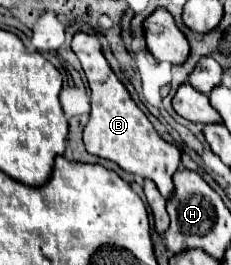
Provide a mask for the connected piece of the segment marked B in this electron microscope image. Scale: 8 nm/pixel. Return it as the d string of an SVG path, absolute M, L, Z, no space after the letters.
M83 31L75 33L71 47L81 61L83 71L89 81L89 87L91 87L91 117L83 131L83 141L85 141L87 151L101 153L101 157L111 159L113 163L117 163L123 171L127 171L131 175L151 179L165 199L171 197L171 193L175 189L173 173L179 167L181 151L175 145L171 145L159 137L159 133L153 129L147 115L137 107L137 103L129 95L129 91L123 87L123 83L111 71L109 63L105 61L105 57L101 53L101 45L93 35L87 35Z

